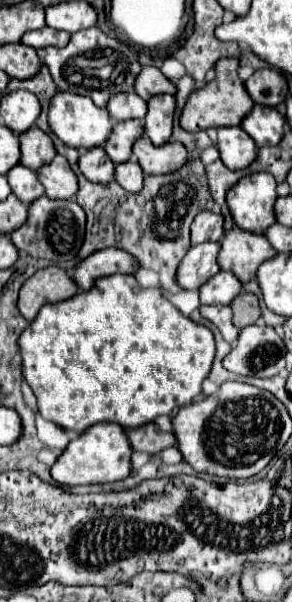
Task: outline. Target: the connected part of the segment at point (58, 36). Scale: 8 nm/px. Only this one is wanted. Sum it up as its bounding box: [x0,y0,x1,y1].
[20,27,70,49]

